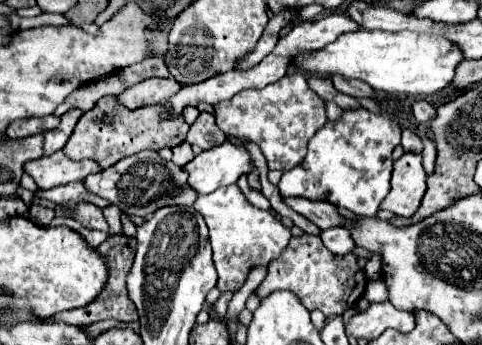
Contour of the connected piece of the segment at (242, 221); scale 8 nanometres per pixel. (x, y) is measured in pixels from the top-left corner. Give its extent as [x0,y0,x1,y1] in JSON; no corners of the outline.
[195,185,291,291]

